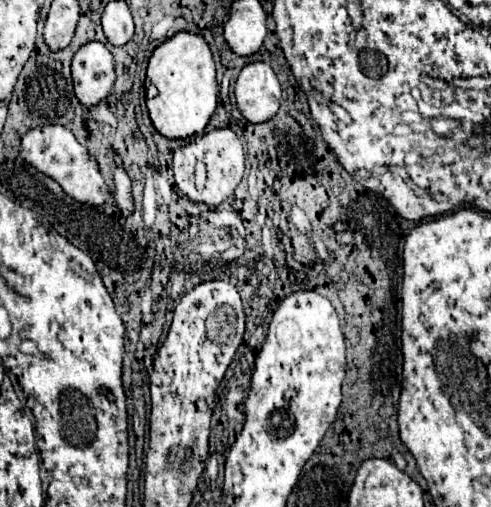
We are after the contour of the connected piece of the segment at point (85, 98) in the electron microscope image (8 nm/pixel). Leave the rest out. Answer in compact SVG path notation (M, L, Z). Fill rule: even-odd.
M101 42L83 44L71 62L75 96L81 104L93 106L109 96L115 82L113 56Z

